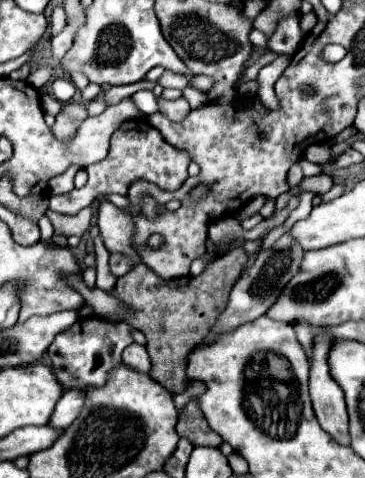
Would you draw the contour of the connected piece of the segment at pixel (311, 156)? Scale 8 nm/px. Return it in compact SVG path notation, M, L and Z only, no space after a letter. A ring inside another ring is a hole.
M310 145L304 153L304 157L312 163L318 163L318 165L324 165L330 161L330 145Z

